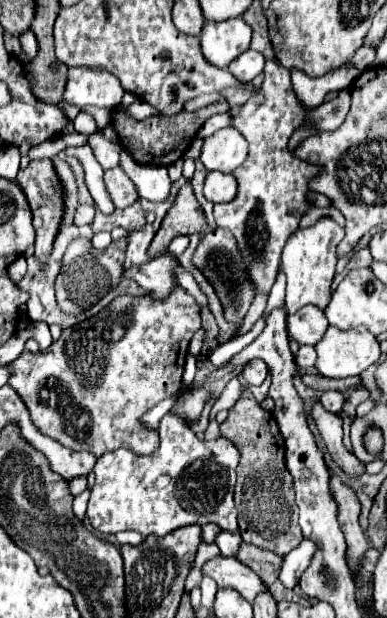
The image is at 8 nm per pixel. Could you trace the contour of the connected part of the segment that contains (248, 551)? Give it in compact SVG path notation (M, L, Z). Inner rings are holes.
M242 543L240 551L238 551L238 559L244 565L248 565L250 569L254 569L256 575L266 585L272 585L278 579L278 573L280 573L280 567L282 567L280 555L270 553L266 549L260 549L260 547L254 547L254 545L248 545L248 543ZM270 575L274 575L274 579L270 579Z

